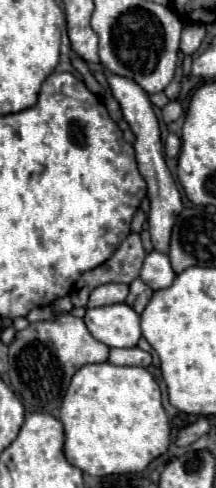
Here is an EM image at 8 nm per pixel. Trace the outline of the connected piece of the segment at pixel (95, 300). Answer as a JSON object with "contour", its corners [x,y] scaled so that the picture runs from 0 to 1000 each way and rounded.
{"contour":[[[477,582],[477,586],[458,586],[458,590],[440,590],[421,598],[403,631],[458,631],[458,627],[579,619],[588,602],[597,602],[597,586],[588,582]]]}

